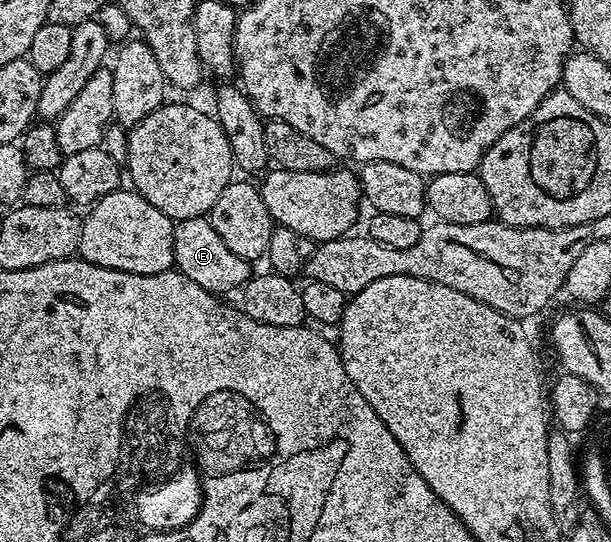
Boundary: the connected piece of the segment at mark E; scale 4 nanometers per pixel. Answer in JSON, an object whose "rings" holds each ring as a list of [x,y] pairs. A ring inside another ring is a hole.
{"rings":[[[206,217],[199,219],[177,219],[172,224],[174,233],[174,267],[182,272],[194,285],[202,285],[211,295],[228,297],[231,293],[239,292],[240,288],[252,278],[253,264],[247,259],[238,257],[238,253],[226,249],[222,237],[214,233],[214,225]]]}

